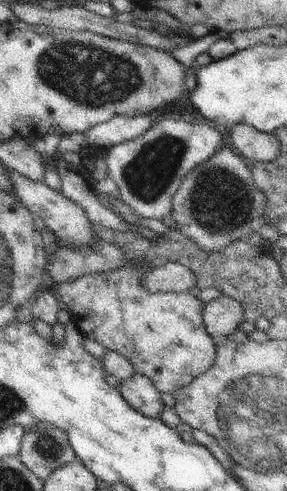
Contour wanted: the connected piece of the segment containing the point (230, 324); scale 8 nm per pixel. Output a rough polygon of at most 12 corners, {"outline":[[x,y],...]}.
{"outline":[[226,294],[204,304],[213,339],[244,322],[244,307]]}

